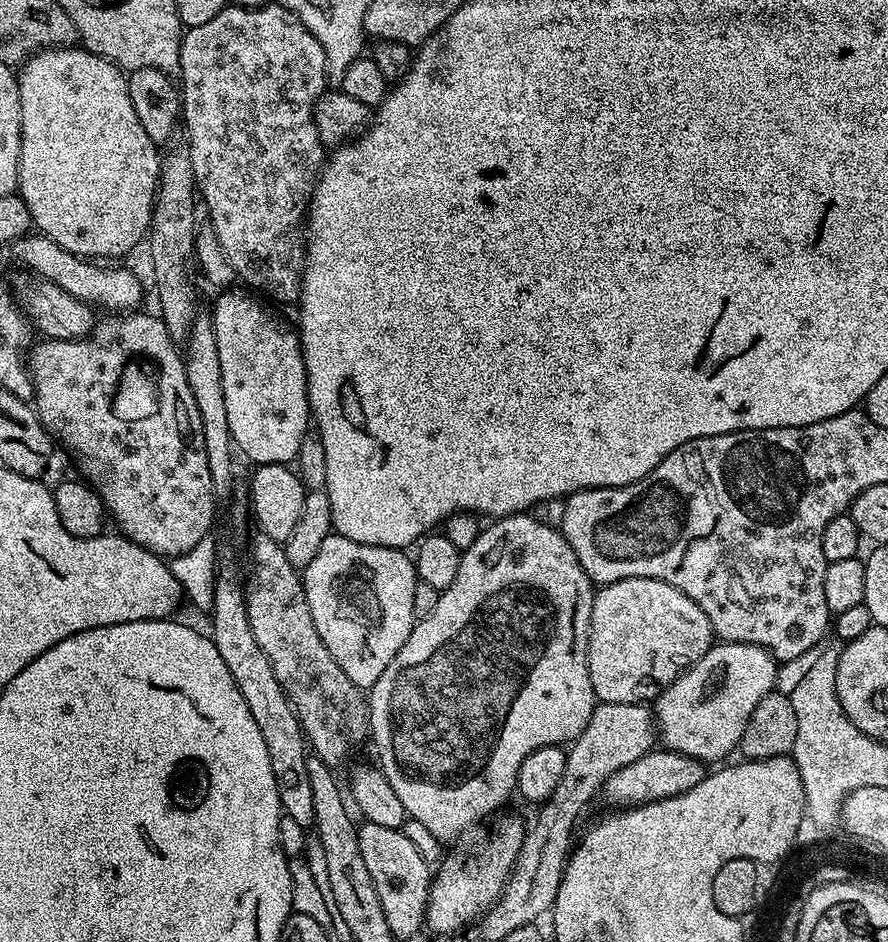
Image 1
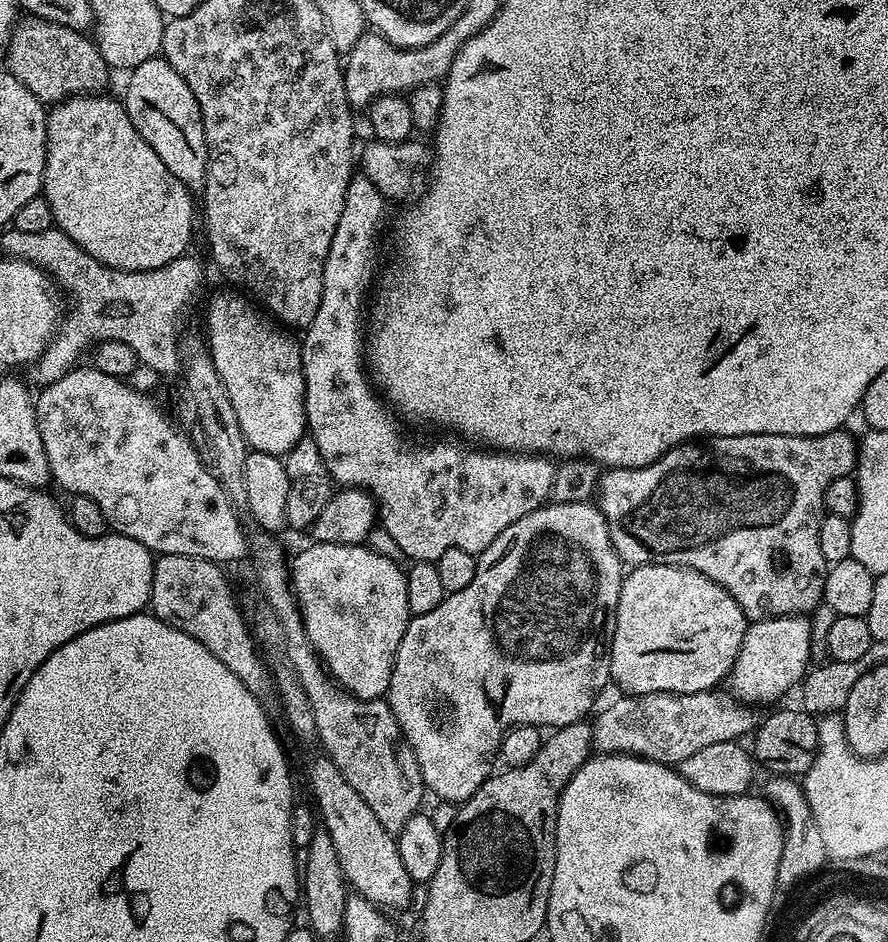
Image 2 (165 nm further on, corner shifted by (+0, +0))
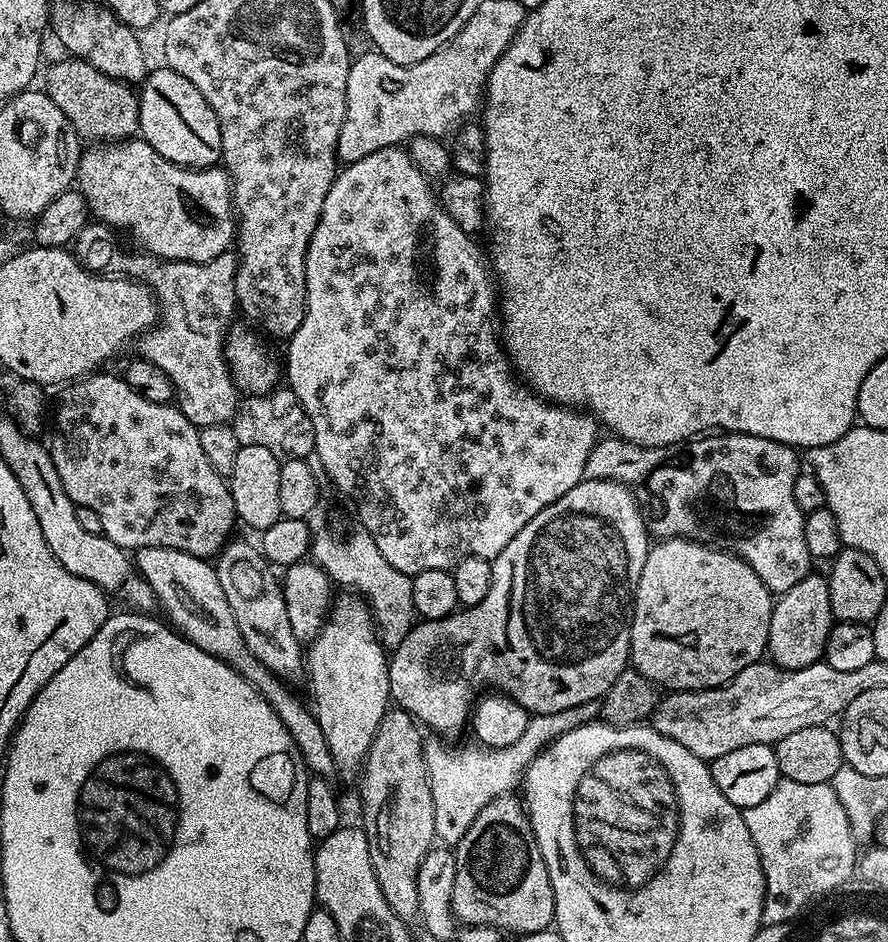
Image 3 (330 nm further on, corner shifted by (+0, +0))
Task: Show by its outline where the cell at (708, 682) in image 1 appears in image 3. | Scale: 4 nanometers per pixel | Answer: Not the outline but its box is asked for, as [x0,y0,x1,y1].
[767,574,834,668]

